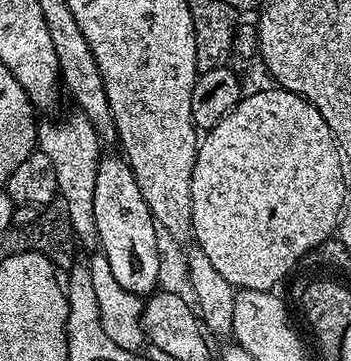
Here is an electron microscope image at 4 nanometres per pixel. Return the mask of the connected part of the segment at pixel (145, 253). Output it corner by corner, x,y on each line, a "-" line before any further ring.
102,168
98,172
98,181
94,184
94,224
99,249
106,260
110,260
114,280
131,294
153,293
160,278
160,250
156,247
158,227
131,170

